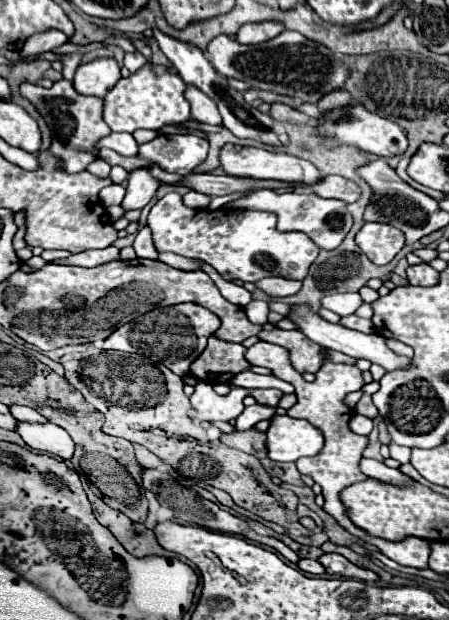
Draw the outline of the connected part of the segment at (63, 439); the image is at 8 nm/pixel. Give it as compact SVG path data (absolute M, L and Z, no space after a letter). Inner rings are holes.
M18 421L16 431L24 442L36 451L44 451L60 459L70 459L74 453L74 441L62 427L54 423Z

